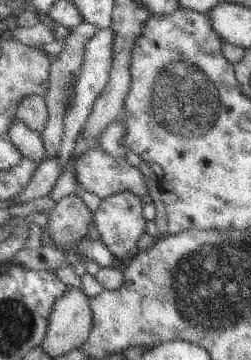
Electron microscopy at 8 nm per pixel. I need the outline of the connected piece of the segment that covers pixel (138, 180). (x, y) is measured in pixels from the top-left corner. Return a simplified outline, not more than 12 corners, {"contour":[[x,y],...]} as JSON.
{"contour":[[99,146],[76,158],[80,190],[102,201],[148,194],[146,180]]}

